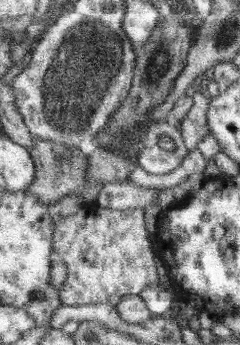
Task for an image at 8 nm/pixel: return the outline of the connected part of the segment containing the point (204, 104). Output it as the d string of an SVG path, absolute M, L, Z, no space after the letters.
M200 90L192 91L191 95L190 109L180 122L184 143L186 143L188 151L197 149L198 144L210 135L210 130L212 130L208 124L211 98L206 97Z

